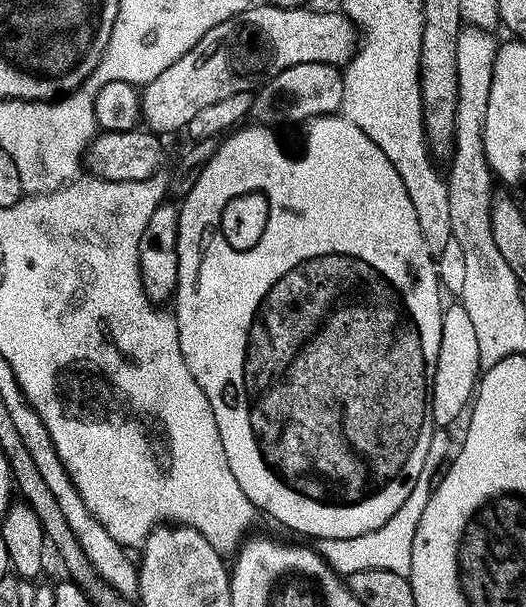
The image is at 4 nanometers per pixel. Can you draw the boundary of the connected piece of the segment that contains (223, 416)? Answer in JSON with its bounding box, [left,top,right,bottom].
[173,114,444,541]

